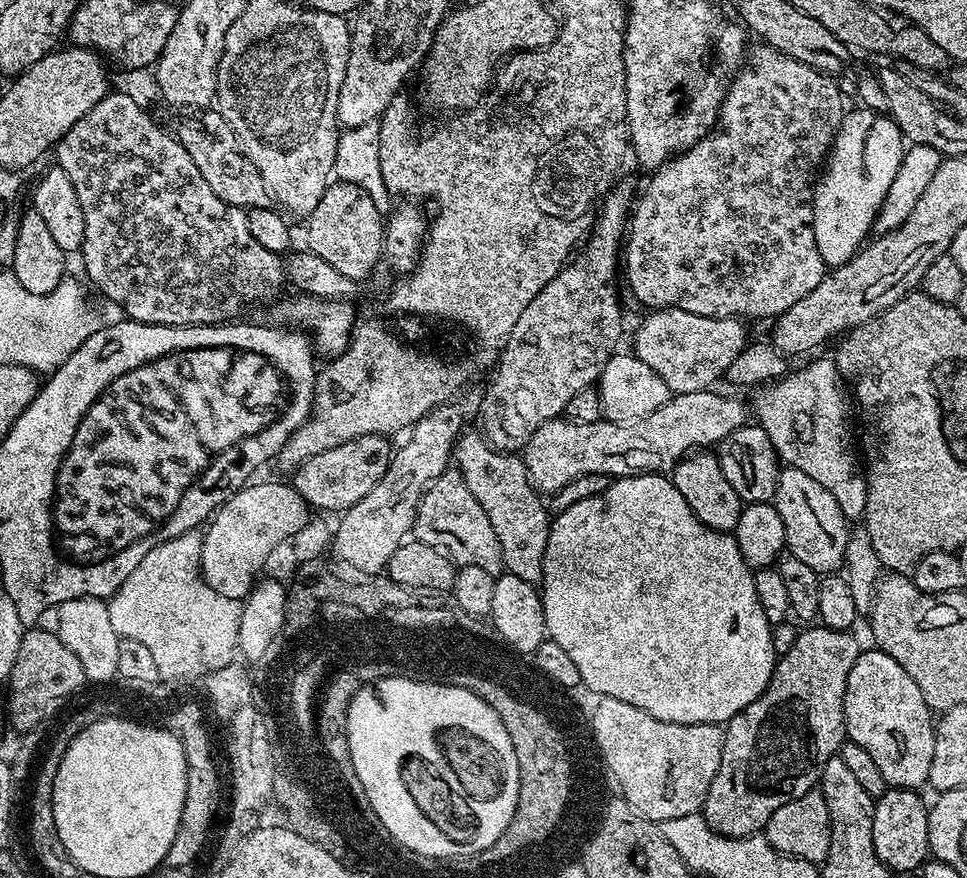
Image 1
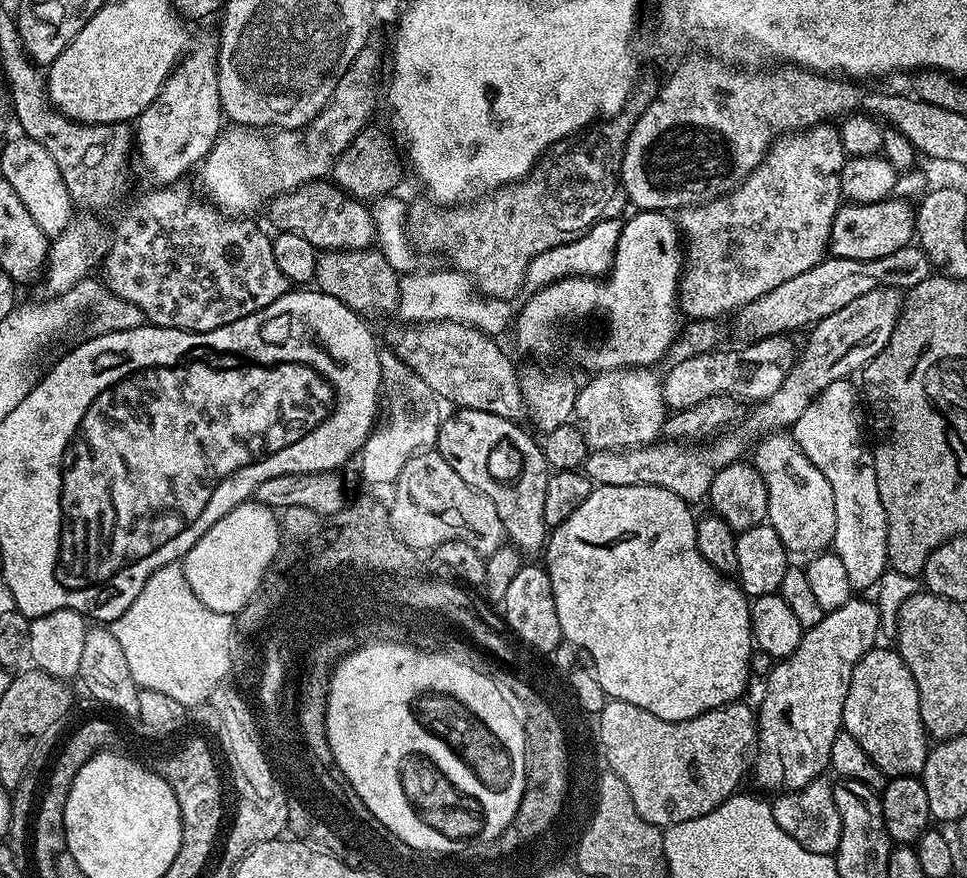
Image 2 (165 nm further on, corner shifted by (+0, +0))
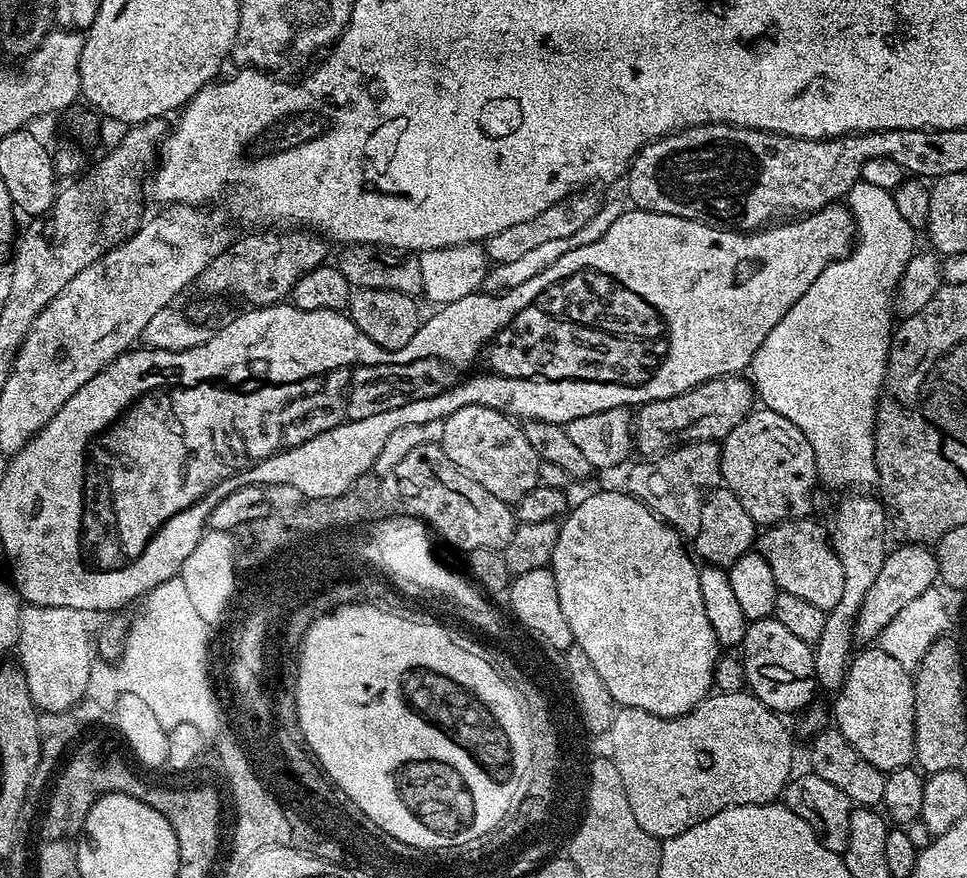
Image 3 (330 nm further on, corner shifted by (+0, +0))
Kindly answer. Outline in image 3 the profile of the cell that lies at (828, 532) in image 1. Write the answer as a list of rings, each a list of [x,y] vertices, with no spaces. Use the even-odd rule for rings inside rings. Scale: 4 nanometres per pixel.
[[[760,406],[749,412],[748,417],[738,422],[738,426],[734,426],[720,444],[720,479],[723,487],[729,488],[738,502],[742,502],[746,514],[750,514],[757,526],[780,524],[783,520],[803,520],[813,515],[812,495],[818,485],[814,450],[806,434],[802,434],[790,418],[782,418],[782,414],[769,408]]]

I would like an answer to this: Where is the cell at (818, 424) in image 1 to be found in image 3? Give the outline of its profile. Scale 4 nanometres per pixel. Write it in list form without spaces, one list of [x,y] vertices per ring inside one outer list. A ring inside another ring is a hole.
[[[848,494],[844,501],[836,508],[836,529],[831,529],[830,539],[832,548],[838,554],[838,562],[842,562],[842,599],[838,606],[829,610],[826,626],[822,630],[822,638],[814,645],[814,680],[821,689],[839,689],[844,682],[844,673],[847,672],[853,657],[850,642],[855,635],[856,618],[860,613],[862,602],[874,586],[874,578],[882,571],[882,562],[886,555],[884,548],[884,524],[886,528],[886,513],[883,503],[875,495]]]

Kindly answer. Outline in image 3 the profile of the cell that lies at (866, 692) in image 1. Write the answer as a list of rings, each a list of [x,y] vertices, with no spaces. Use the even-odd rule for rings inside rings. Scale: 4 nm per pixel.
[[[868,646],[865,652],[857,651],[853,655],[847,672],[844,673],[844,682],[840,685],[836,696],[836,720],[835,727],[839,728],[845,738],[881,772],[887,774],[896,768],[906,768],[913,763],[916,755],[914,746],[914,679],[913,673],[902,666],[902,662],[890,658],[883,648]]]

